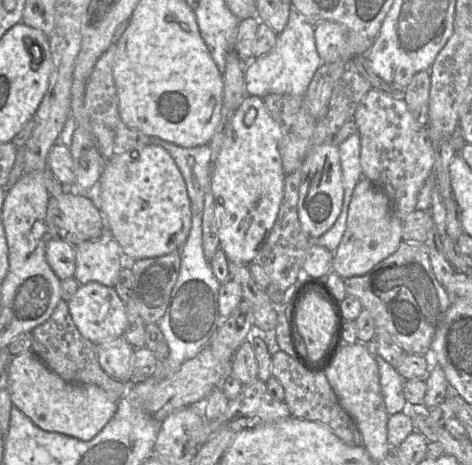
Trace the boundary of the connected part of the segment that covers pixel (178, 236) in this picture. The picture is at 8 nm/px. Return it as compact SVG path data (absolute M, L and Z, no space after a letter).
M148 144L140 150L123 153L104 162L99 180L101 213L107 229L130 261L154 258L180 251L191 228L191 202L183 176L169 152L160 145Z

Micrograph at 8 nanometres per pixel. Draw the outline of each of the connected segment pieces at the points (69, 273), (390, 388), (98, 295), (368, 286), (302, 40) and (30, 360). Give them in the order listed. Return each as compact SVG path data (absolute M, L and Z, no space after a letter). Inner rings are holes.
M59 237L52 238L46 245L46 259L61 281L74 277L76 247L66 240Z
M373 352L378 369L381 393L389 416L402 412L407 403L403 393L403 378L380 355Z
M89 282L80 285L75 295L68 301L69 312L78 331L94 344L113 340L124 335L127 327L126 304L114 287Z
M402 241L392 255L368 273L346 278L344 284L347 294L358 298L362 307L369 311L377 330L385 330L407 354L429 355L435 333L452 303L452 297L437 280L425 243Z
M291 3L286 27L278 34L273 49L266 55L254 57L245 63L244 79L248 95L264 97L267 94L287 94L303 96L316 72L323 63L318 54L314 25Z
M31 350L10 358L6 371L6 387L13 406L37 427L82 441L89 441L99 434L117 409L118 401L112 401L102 388L65 381Z

